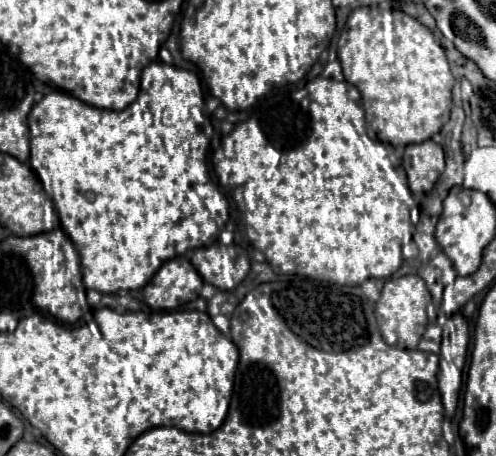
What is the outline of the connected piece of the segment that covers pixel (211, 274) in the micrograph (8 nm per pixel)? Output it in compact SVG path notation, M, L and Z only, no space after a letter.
M214 243L196 249L190 257L200 277L220 291L232 291L250 271L250 261L240 245Z

